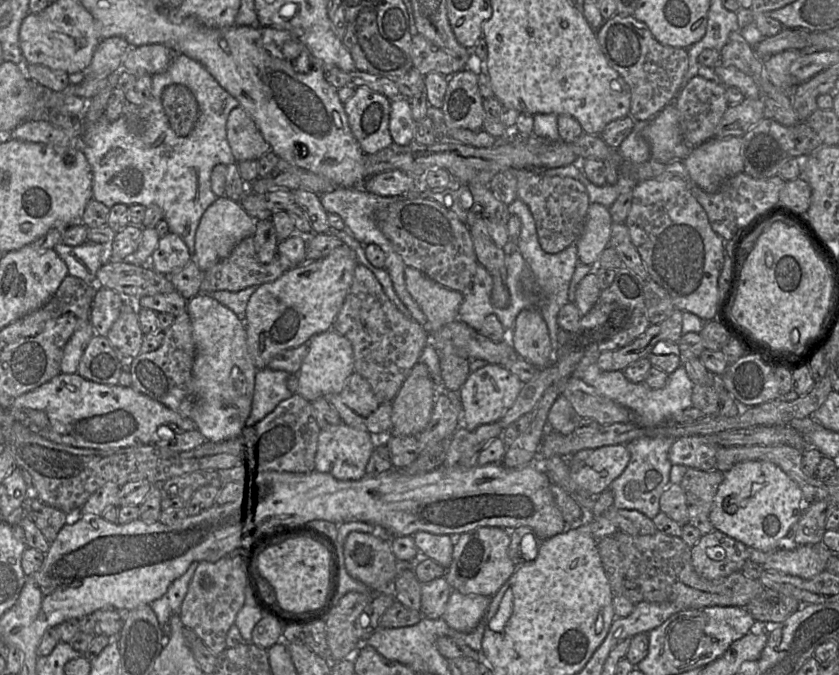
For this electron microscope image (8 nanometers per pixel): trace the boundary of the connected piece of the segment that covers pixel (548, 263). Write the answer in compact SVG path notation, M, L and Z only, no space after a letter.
M516 199L510 205L508 205L507 208L511 215L516 215L521 220L520 235L516 240L513 241L515 241L516 249L518 249L522 254L524 260L533 273L536 282L543 291L543 301L537 308L539 309L545 322L547 323L552 347L554 351L556 351L559 348L557 334L560 330L560 326L557 322L557 317L559 310L569 302L569 285L578 262L577 242L571 244L559 253L547 253L540 246L535 219L528 206L520 199Z

